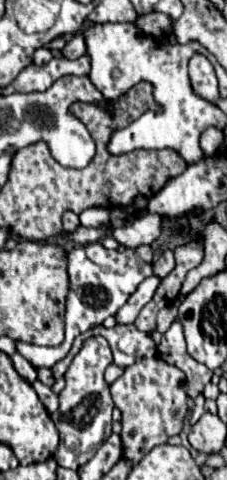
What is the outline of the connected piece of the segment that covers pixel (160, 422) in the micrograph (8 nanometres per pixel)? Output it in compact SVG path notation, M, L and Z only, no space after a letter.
M159 356L137 360L133 366L127 366L123 376L111 384L111 396L115 406L121 410L121 440L123 440L123 458L137 464L151 448L165 444L171 436L179 434L187 416L187 392L185 376L179 368L167 364Z

